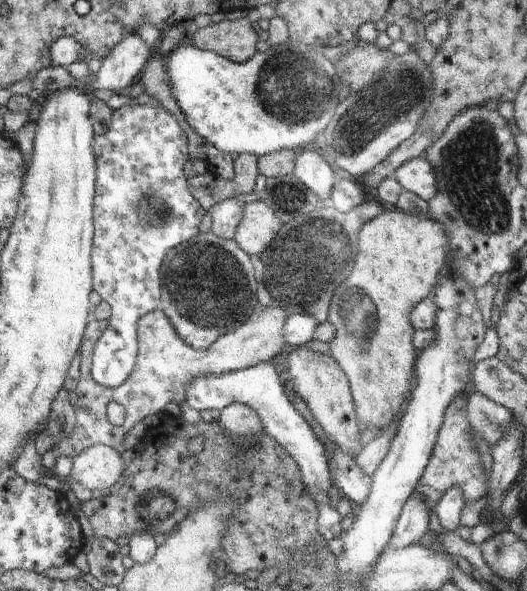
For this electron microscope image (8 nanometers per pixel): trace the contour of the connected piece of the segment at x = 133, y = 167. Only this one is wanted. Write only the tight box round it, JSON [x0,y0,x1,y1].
[91,105,206,388]

